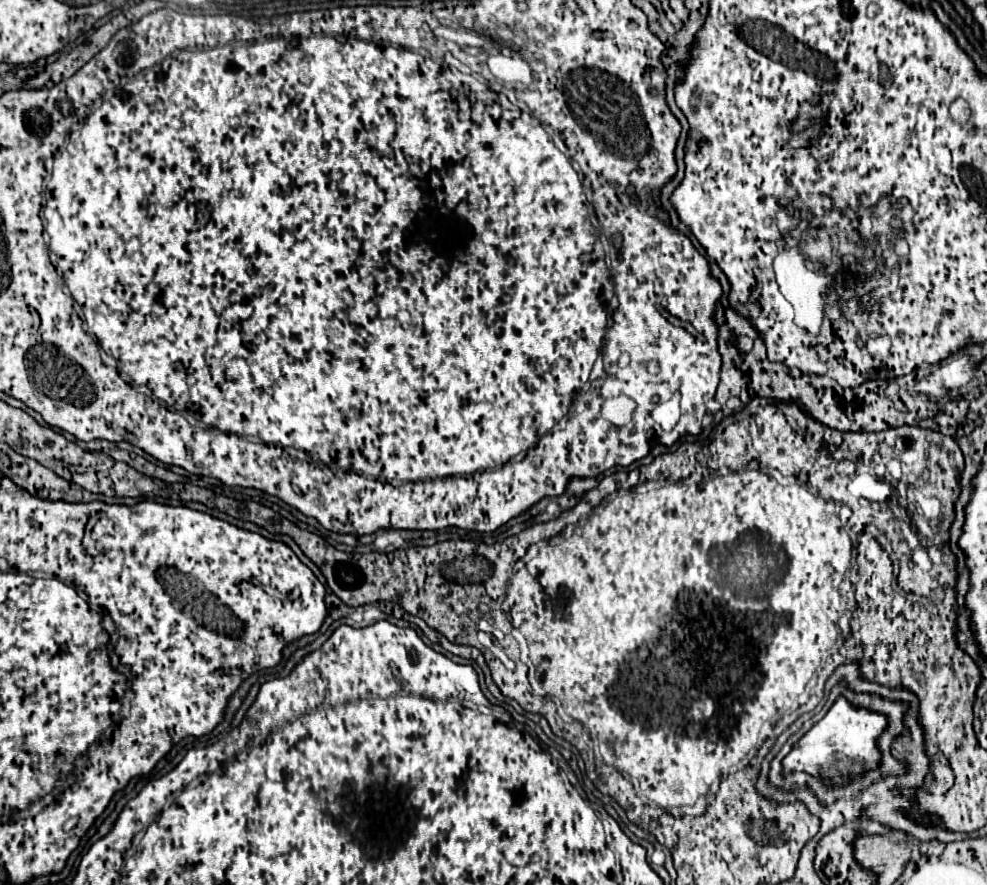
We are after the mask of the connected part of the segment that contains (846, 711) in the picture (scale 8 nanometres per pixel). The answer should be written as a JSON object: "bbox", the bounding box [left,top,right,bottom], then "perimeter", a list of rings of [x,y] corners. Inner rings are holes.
{"bbox":[783,698,887,784],"perimeter":[[[839,698],[831,710],[819,720],[797,744],[797,748],[791,750],[791,754],[783,760],[785,772],[791,770],[803,770],[807,774],[827,774],[831,772],[833,780],[839,784],[849,774],[861,774],[869,768],[875,768],[879,764],[879,752],[875,748],[877,736],[885,730],[887,720],[881,714],[869,712],[869,710],[857,710],[853,708],[845,698]]]}

